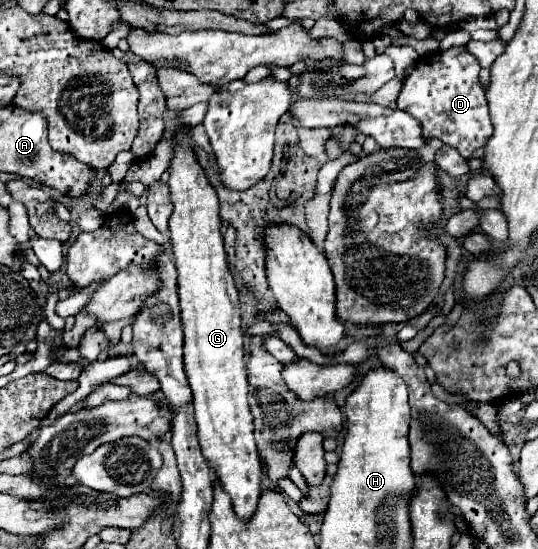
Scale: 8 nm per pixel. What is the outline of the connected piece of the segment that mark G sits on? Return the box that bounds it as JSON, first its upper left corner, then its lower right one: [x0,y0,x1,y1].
[169,130,261,520]

